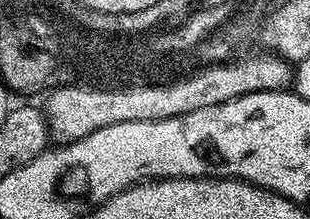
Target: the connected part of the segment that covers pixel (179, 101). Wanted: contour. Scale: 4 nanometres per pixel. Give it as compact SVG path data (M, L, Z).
M263 52L246 62L244 66L239 63L233 63L235 70L211 70L196 83L187 82L187 86L179 86L179 90L131 90L131 94L109 94L107 96L81 96L80 92L73 90L69 86L63 86L60 90L50 91L46 95L45 117L49 127L49 134L52 139L56 138L56 143L66 144L76 142L78 138L89 136L89 132L97 132L97 128L105 128L109 124L118 122L156 122L165 120L173 116L188 114L199 108L206 106L220 106L223 102L228 102L234 98L240 98L246 94L252 94L258 90L286 90L292 84L293 70L283 58L276 56L271 52Z

